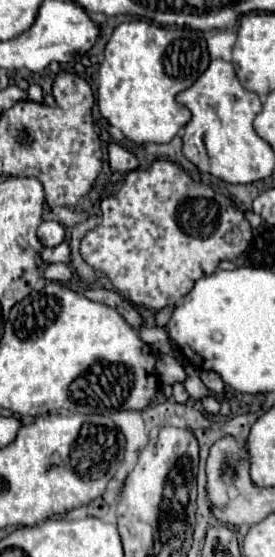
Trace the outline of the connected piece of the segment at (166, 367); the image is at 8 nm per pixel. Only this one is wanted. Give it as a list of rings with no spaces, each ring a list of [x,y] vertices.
[[[159,356],[159,360],[157,360],[157,372],[159,372],[161,382],[167,384],[167,386],[173,386],[177,382],[183,384],[187,380],[187,372],[185,372],[183,364],[179,364],[171,356]]]

